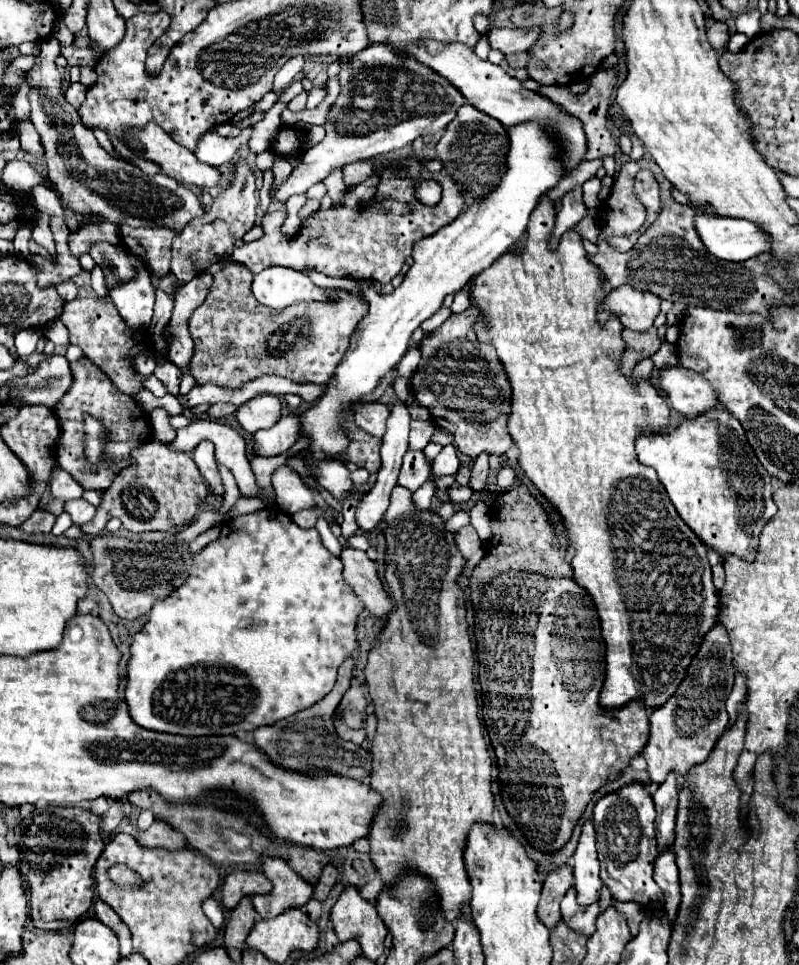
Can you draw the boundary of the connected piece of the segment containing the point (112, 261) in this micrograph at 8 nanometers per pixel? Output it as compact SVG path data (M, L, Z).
M95 243L89 251L89 255L97 261L97 265L105 271L111 271L115 275L105 275L107 289L113 287L113 283L127 283L129 279L137 277L135 267L129 263L127 255L111 243Z

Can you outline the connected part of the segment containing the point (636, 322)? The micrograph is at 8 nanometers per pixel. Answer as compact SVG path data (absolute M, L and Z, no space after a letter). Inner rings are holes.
M627 285L617 287L601 305L599 321L603 323L611 313L617 313L625 329L647 331L653 327L653 321L659 315L659 305L661 299L649 291L639 291Z

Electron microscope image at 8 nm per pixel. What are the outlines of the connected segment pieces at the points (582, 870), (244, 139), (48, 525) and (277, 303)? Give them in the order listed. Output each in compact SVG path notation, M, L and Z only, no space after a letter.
M587 819L583 825L583 833L577 845L577 851L573 855L573 875L577 889L577 901L581 905L589 905L599 899L601 891L601 877L599 877L599 859L597 859L597 847L595 847L595 827L593 821Z
M249 125L249 127L245 127L241 131L241 135L233 137L229 141L221 141L221 135L215 129L213 131L207 131L203 135L203 139L199 141L195 155L203 163L213 165L213 167L219 167L223 163L229 163L235 157L235 153L239 151L241 145L247 145L249 143L251 133L253 133L253 127Z
M37 509L37 511L21 525L21 529L27 531L27 533L37 533L37 531L50 533L53 525L55 525L55 515L49 515L49 511Z
M267 267L255 275L251 289L259 303L272 309L285 309L303 301L327 301L333 297L333 289L317 287L307 275L289 267Z

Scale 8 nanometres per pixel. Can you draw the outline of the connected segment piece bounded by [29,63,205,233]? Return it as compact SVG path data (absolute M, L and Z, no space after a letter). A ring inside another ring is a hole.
M35 63L35 67L29 71L29 83L35 87L35 91L29 95L31 121L41 135L41 143L45 145L49 179L55 183L55 189L61 195L63 209L71 209L75 215L87 219L101 215L103 221L115 225L169 227L175 233L181 233L191 219L205 213L199 197L189 187L179 185L175 179L163 173L147 175L139 167L111 157L97 143L93 131L81 123L71 105L47 101L47 95L61 93L59 71L57 75L45 75L45 71L37 71L37 67L41 67L41 63ZM33 71L37 71L37 75L33 75Z

